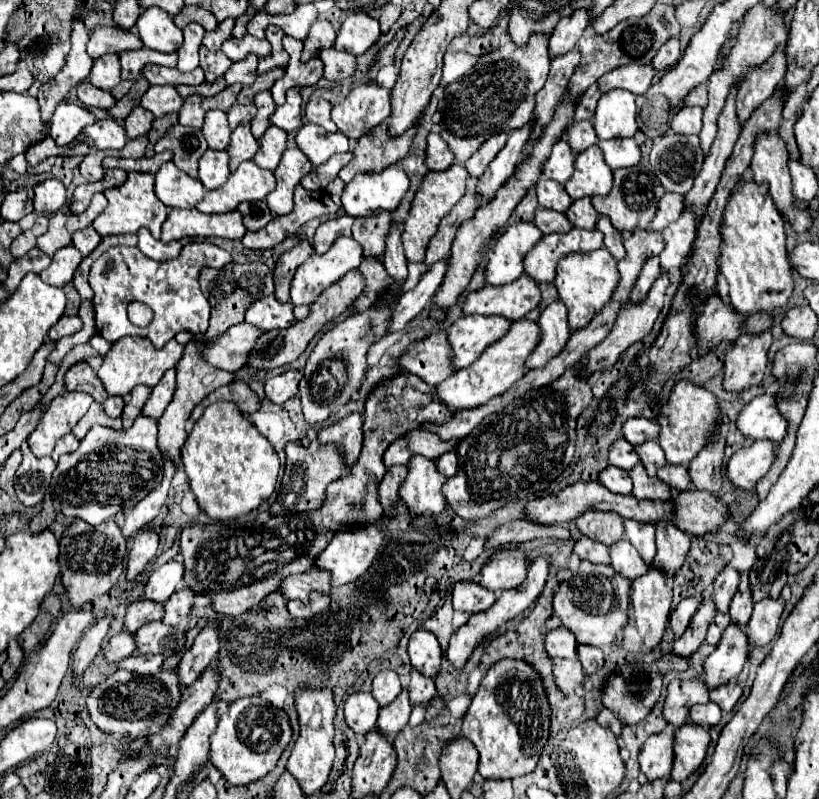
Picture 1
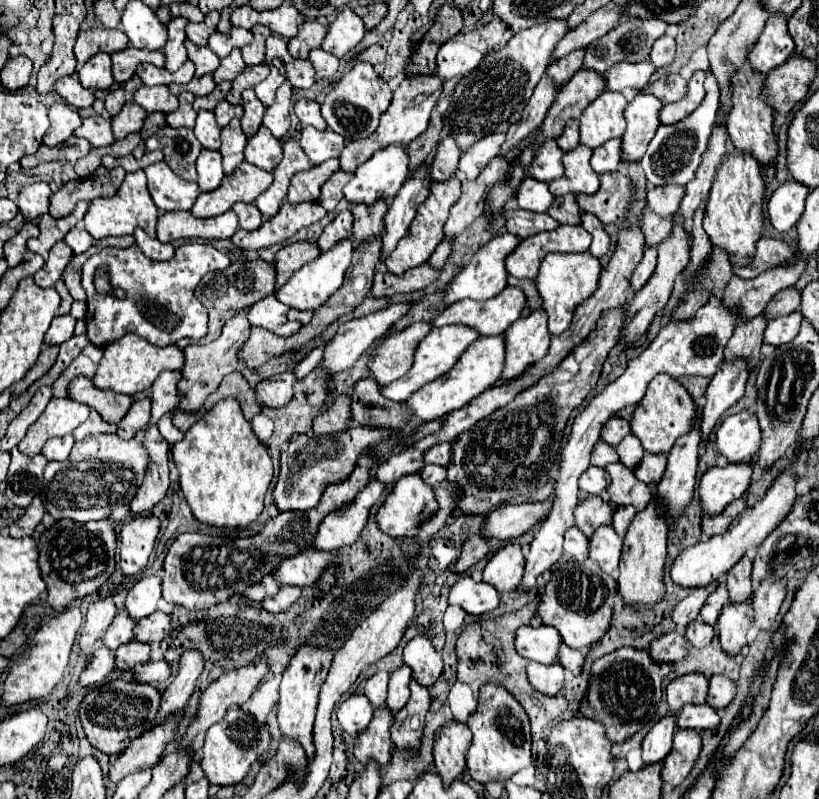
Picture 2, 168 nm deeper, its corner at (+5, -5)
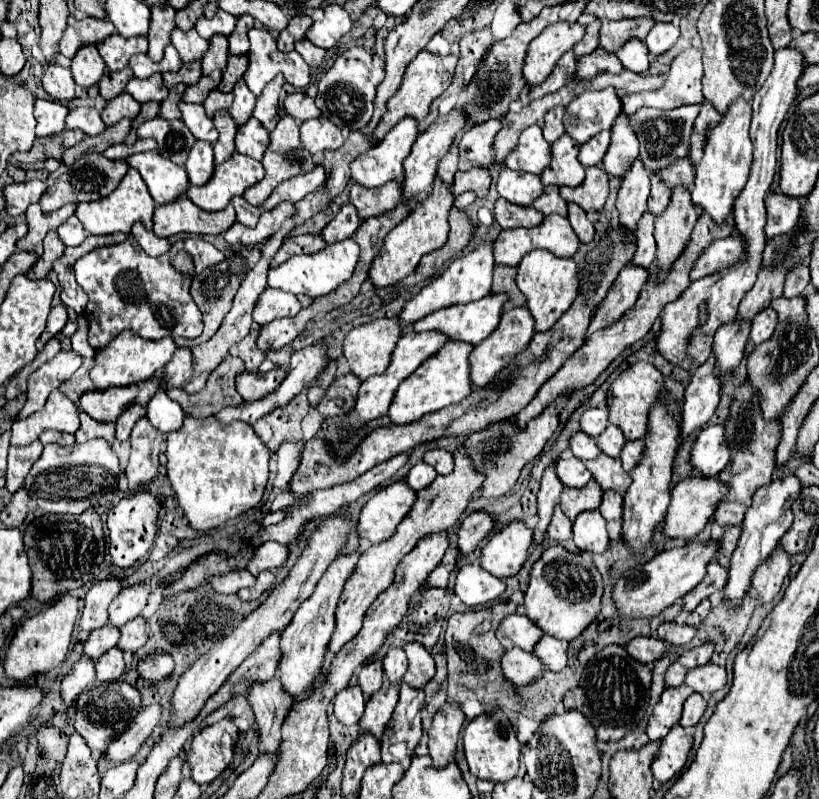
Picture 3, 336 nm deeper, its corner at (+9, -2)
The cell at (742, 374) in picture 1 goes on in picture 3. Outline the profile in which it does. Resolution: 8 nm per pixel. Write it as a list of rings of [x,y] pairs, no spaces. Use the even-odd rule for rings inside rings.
[[[771,266],[759,270],[755,286],[745,294],[745,298],[739,304],[739,312],[735,320],[751,322],[763,308],[771,306],[773,298],[783,296],[783,282],[785,282],[787,270],[783,266]]]

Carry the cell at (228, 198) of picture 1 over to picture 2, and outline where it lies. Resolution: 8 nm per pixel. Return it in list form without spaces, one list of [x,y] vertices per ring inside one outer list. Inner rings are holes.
[[[243,161],[233,173],[223,177],[217,189],[199,193],[195,205],[191,207],[191,213],[195,217],[217,217],[229,211],[237,201],[253,203],[255,197],[267,191],[271,183],[273,183],[271,173]]]

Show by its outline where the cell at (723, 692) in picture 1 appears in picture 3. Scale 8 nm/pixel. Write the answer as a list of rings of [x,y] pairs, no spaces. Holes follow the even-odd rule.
[[[705,664],[703,668],[695,668],[687,674],[685,678],[687,686],[691,686],[695,692],[707,696],[707,694],[713,694],[721,688],[725,688],[727,684],[727,674],[725,674],[725,668],[723,666],[717,666],[717,664]]]

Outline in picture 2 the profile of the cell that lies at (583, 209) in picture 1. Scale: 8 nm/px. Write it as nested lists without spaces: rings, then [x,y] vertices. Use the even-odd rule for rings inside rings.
[[[571,193],[555,197],[551,209],[547,211],[555,221],[561,225],[579,225],[579,205],[575,203],[575,197]]]

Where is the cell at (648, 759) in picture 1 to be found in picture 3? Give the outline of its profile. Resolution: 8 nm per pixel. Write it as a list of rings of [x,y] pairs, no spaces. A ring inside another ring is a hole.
[[[681,684],[679,688],[665,688],[659,704],[653,710],[653,716],[649,718],[647,726],[649,740],[663,740],[667,736],[667,732],[679,722],[681,706],[691,694],[693,690],[687,684]]]

